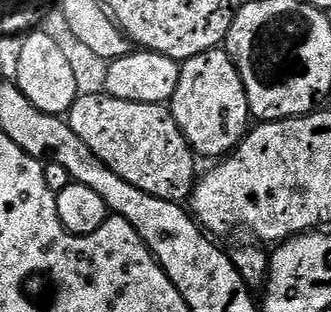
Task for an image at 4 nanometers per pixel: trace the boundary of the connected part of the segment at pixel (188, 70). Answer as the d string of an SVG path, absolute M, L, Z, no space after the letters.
M227 49L207 50L183 62L170 109L184 139L201 159L231 155L250 129L250 111L242 76Z

